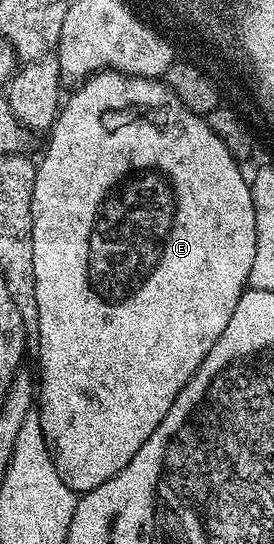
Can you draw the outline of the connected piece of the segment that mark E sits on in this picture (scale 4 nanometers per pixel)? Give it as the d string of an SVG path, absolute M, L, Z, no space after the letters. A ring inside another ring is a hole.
M103 70L97 74L91 74L85 82L77 87L78 90L74 95L65 99L64 105L59 109L57 118L54 119L54 125L49 131L50 143L46 146L46 155L39 161L36 166L36 180L34 181L34 191L32 192L32 268L34 269L34 291L36 292L36 308L38 309L38 366L42 369L42 382L40 378L40 393L37 395L36 413L42 422L46 443L50 449L52 460L56 464L56 472L60 472L60 480L68 484L68 488L74 491L75 495L81 496L86 494L92 488L104 484L104 480L112 480L120 468L124 468L140 452L144 440L156 432L160 420L168 416L168 408L176 400L176 396L188 384L188 380L200 368L202 361L208 356L212 344L220 340L220 332L228 328L228 320L232 312L236 312L236 304L240 300L242 291L247 289L252 272L252 260L256 260L256 212L252 204L252 196L247 185L239 178L240 168L236 160L232 158L232 152L224 148L224 142L212 128L208 128L204 120L197 114L193 114L187 106L180 101L175 94L170 91L165 81L157 78L141 78L136 74L122 74L119 70Z

